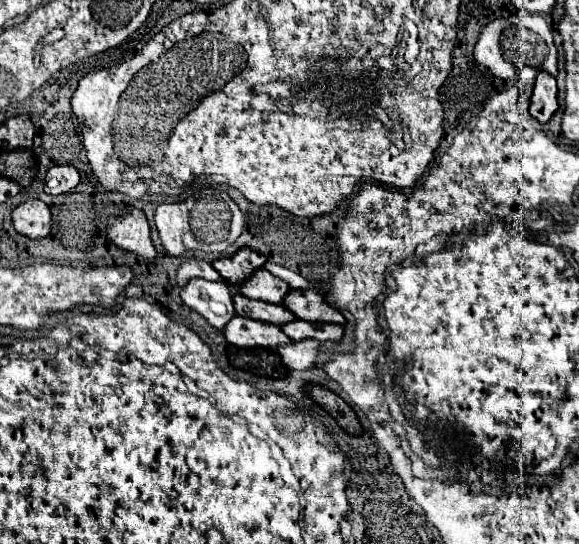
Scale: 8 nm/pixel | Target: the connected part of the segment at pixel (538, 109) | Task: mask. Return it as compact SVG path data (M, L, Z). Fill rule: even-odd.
M540 72L536 76L534 82L534 94L532 94L532 106L530 106L530 114L546 124L550 120L550 116L556 112L558 108L558 100L556 100L556 80L554 76L550 76L548 72Z

